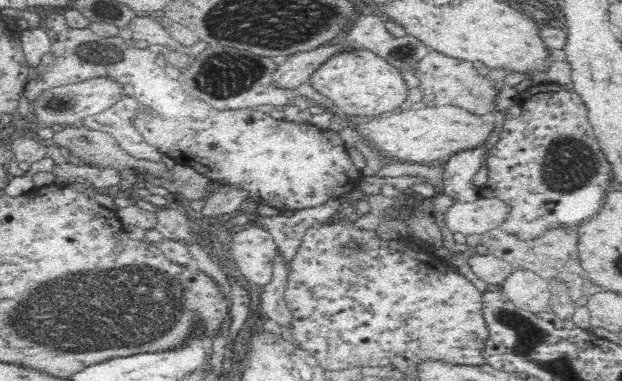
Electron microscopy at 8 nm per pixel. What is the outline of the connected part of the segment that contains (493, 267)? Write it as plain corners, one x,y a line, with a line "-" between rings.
490,252
488,254
476,253
463,260
469,264
471,271
487,284
497,284
500,286
513,270
510,263

